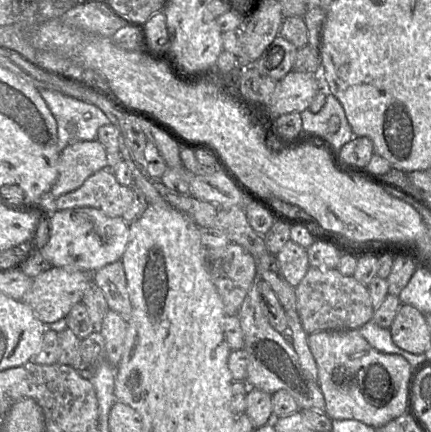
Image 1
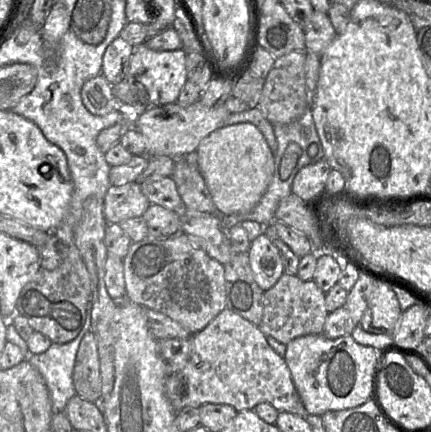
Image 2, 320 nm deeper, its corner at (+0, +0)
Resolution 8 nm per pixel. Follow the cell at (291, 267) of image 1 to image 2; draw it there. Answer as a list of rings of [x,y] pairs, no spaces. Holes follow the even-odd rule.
[[[263,233],[251,244],[249,261],[259,286],[267,291],[284,274],[284,264],[278,248]]]

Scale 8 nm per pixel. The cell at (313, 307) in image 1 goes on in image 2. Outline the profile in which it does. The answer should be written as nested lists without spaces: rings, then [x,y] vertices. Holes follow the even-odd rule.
[[[283,274],[279,281],[263,295],[263,318],[259,329],[279,342],[288,345],[306,335],[322,334],[329,312],[324,293],[313,281],[303,281],[296,275]]]

